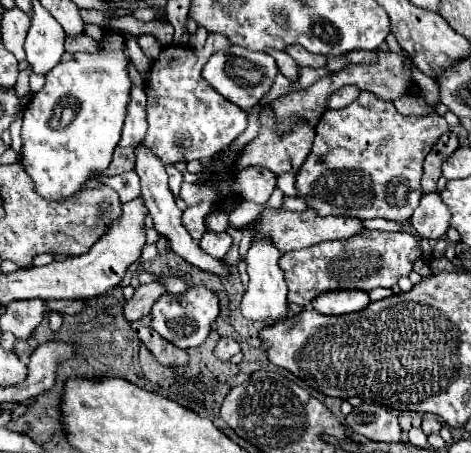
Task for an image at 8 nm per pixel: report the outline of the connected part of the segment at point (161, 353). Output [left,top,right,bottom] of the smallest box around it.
[132,315,188,367]

